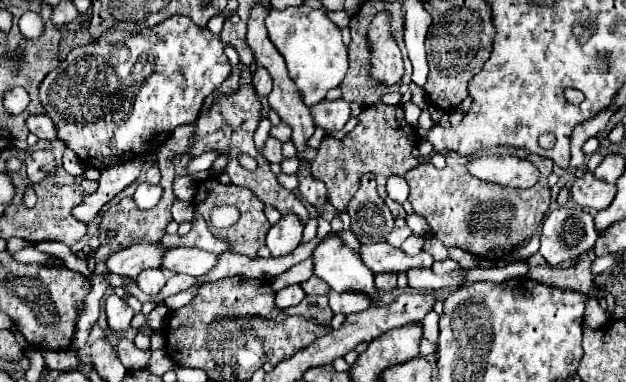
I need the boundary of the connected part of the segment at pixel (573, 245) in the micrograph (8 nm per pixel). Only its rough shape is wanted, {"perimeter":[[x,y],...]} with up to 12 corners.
{"perimeter":[[558,208],[542,222],[540,254],[550,266],[578,258],[598,238],[594,220]]}

